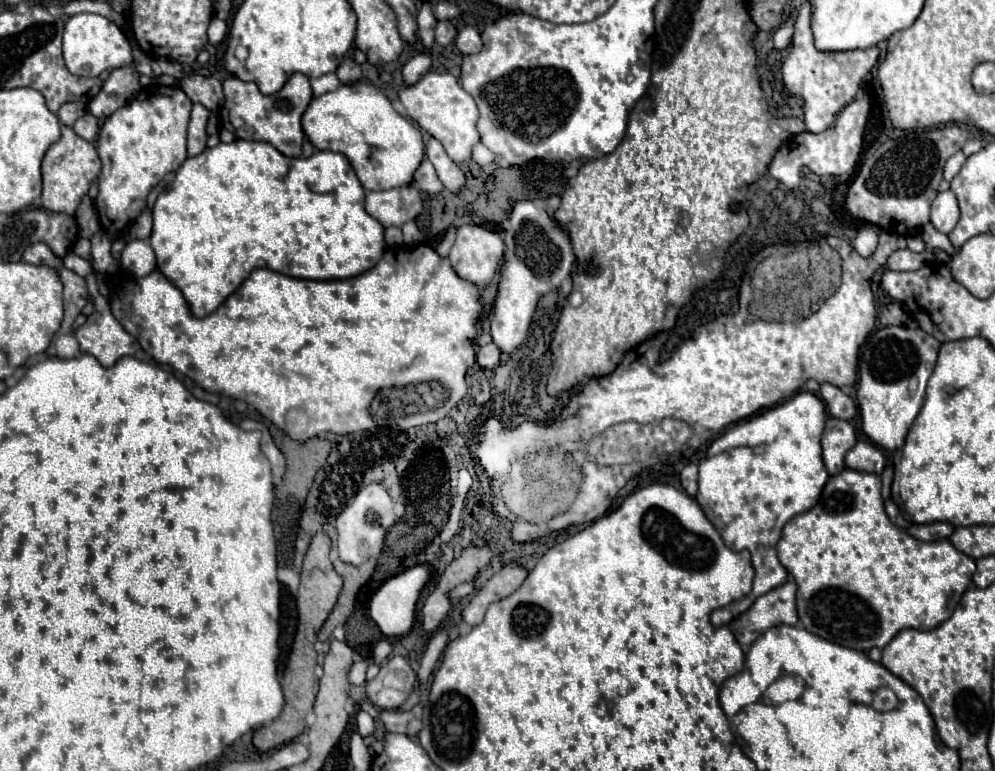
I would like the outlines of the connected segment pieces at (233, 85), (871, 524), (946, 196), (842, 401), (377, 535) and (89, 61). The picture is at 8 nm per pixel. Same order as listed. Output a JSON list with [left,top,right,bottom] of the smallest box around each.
[[220,73,312,157],[776,469,976,653],[932,191,960,235],[820,383,856,421],[336,485,396,565],[64,13,132,77]]

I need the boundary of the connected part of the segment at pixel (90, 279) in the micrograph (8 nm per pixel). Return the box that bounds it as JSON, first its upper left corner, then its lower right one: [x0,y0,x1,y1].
[76,273,140,367]

